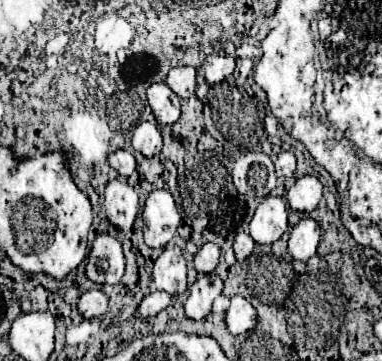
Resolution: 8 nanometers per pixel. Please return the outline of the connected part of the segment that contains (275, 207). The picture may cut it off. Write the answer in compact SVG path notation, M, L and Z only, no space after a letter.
M267 196L259 204L249 224L249 230L251 230L251 238L257 244L271 246L275 240L279 240L287 230L287 200L277 196Z

